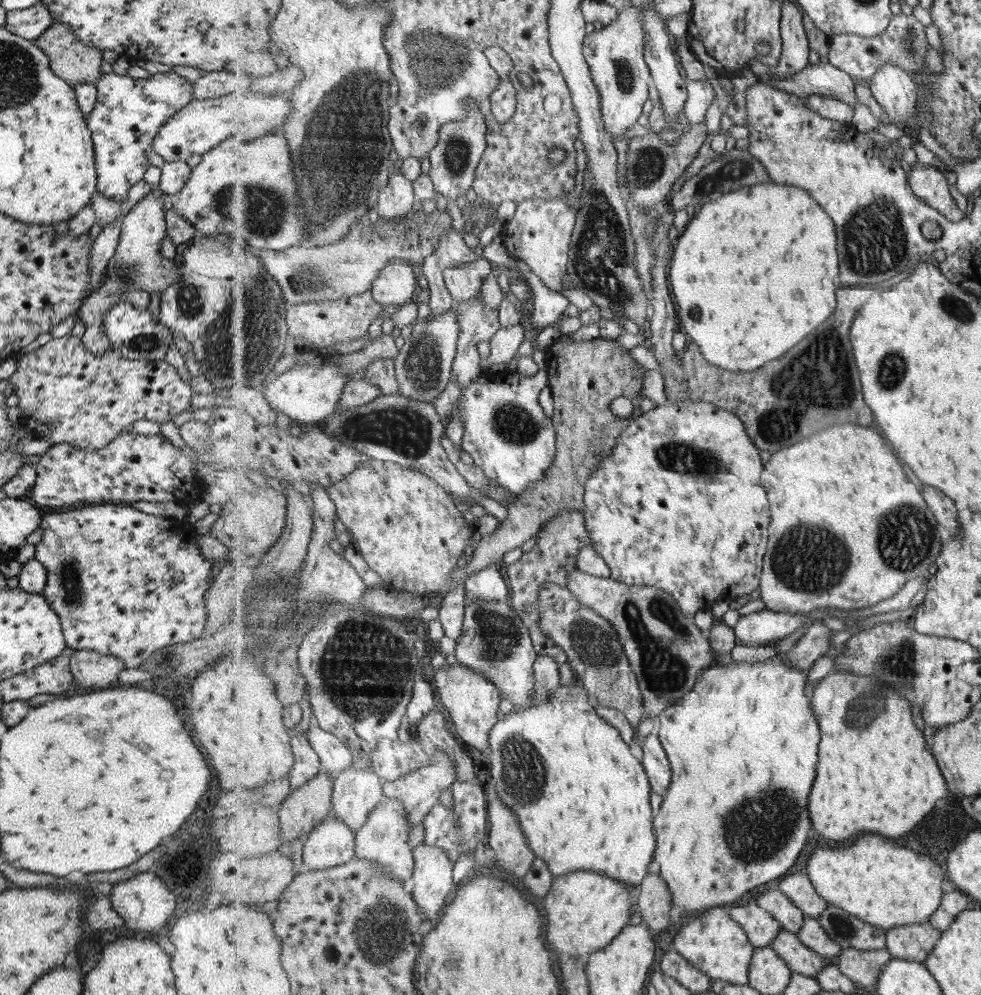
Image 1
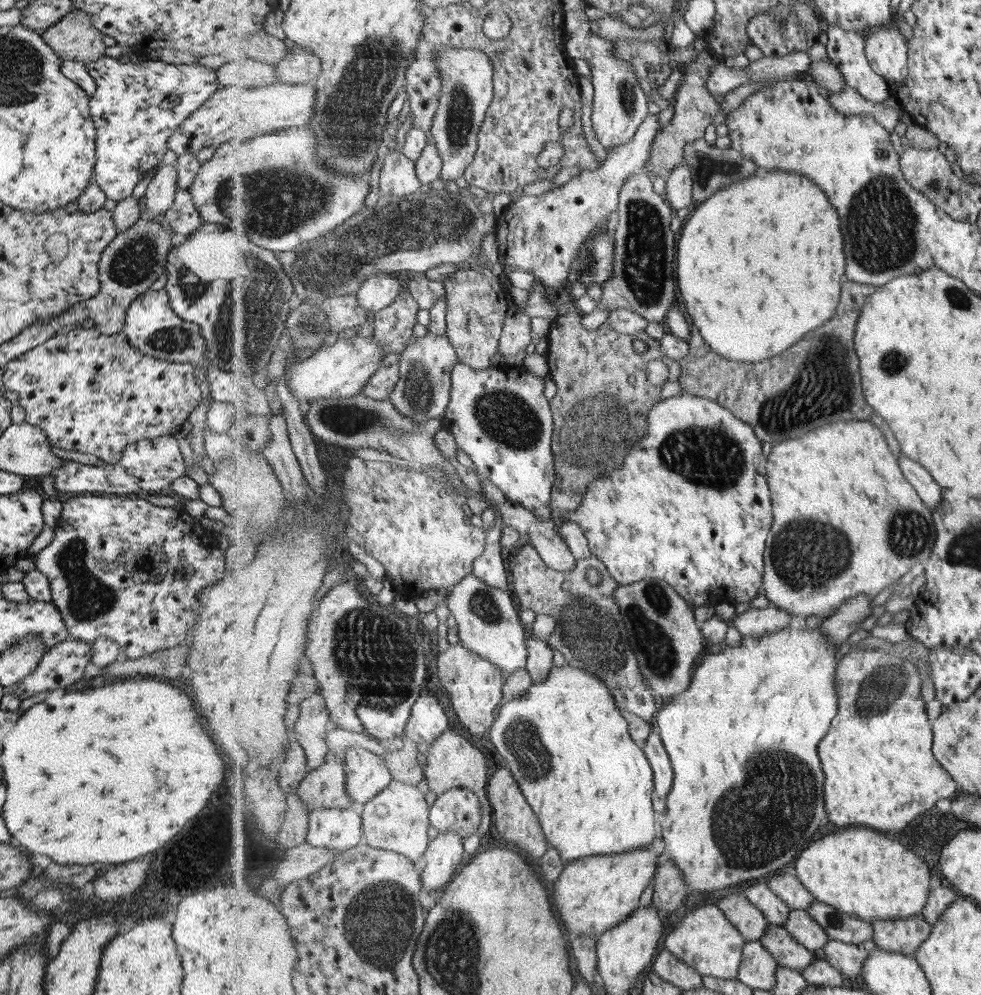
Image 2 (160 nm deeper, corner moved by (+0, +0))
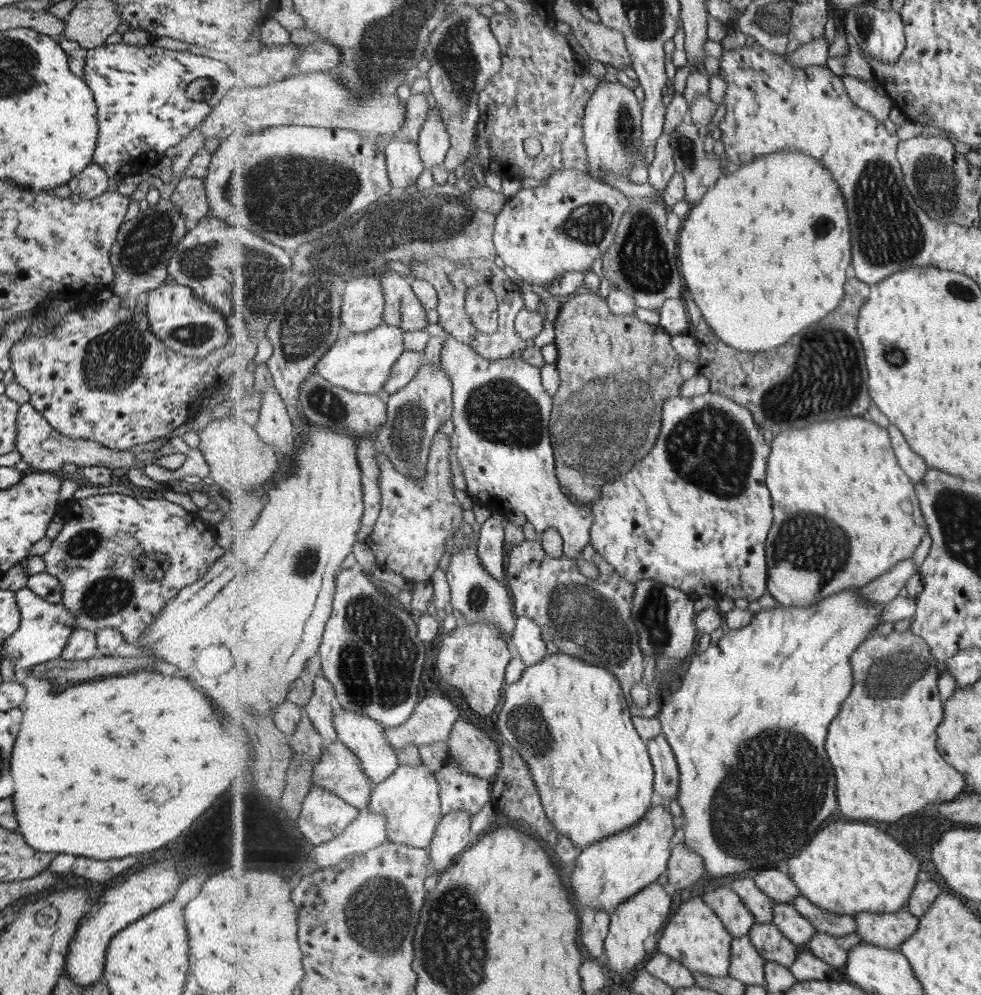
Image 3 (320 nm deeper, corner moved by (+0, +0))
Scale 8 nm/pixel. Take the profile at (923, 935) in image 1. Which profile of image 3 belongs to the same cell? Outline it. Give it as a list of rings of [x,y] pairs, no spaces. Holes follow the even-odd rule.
[[[908,910],[896,913],[860,912],[854,916],[857,920],[857,934],[865,943],[878,947],[899,948],[909,937],[917,934],[921,924],[920,917]]]

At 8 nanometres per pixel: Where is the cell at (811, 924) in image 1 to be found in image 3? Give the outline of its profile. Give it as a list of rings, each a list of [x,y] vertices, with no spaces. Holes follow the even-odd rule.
[[[775,903],[772,922],[791,942],[806,948],[818,933],[815,926],[790,903]]]

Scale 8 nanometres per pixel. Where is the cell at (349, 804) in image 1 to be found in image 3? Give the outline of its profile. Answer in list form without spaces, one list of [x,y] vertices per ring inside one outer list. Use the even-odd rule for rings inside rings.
[[[341,706],[334,716],[334,725],[338,738],[362,760],[364,771],[372,778],[373,787],[383,783],[400,767],[395,749],[389,745],[387,736],[385,736],[387,726],[381,724],[377,719],[366,714],[359,714],[354,710],[343,709]]]

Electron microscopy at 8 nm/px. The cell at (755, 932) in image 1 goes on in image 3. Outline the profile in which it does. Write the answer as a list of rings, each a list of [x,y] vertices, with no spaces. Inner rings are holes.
[[[721,886],[713,892],[707,892],[703,900],[716,911],[717,916],[721,918],[727,931],[734,938],[750,935],[753,926],[758,923],[749,907],[741,900],[740,895],[728,886]]]

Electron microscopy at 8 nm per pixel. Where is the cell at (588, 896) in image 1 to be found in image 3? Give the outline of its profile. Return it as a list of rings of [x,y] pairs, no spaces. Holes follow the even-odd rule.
[[[658,799],[641,822],[582,850],[571,876],[571,888],[575,898],[583,906],[613,912],[629,898],[653,885],[668,870],[668,863],[672,858],[669,844],[673,836],[673,814],[669,812],[666,802]]]

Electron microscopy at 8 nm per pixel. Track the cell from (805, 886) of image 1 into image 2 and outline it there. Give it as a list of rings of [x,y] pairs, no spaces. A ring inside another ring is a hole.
[[[780,872],[767,884],[769,889],[792,909],[808,910],[811,904],[816,901],[813,894],[807,891],[806,886],[801,883],[797,875],[793,876],[793,874]]]

